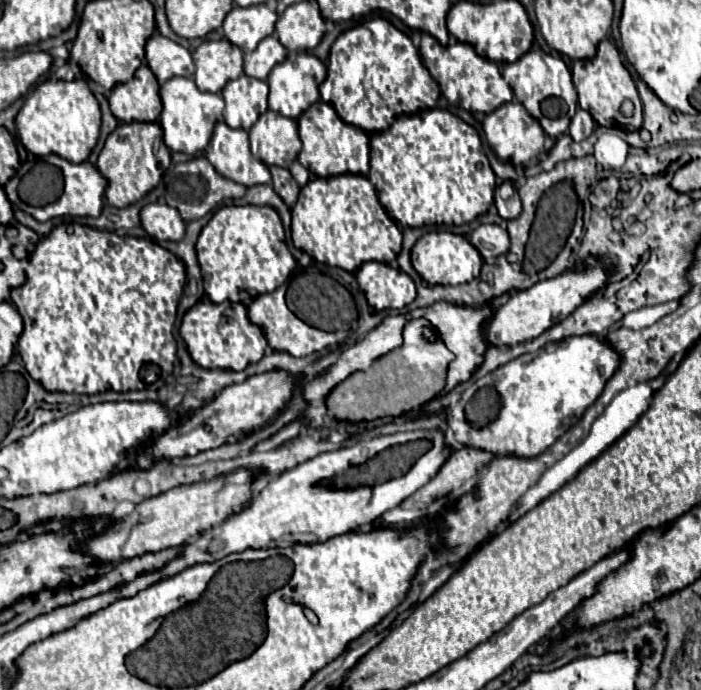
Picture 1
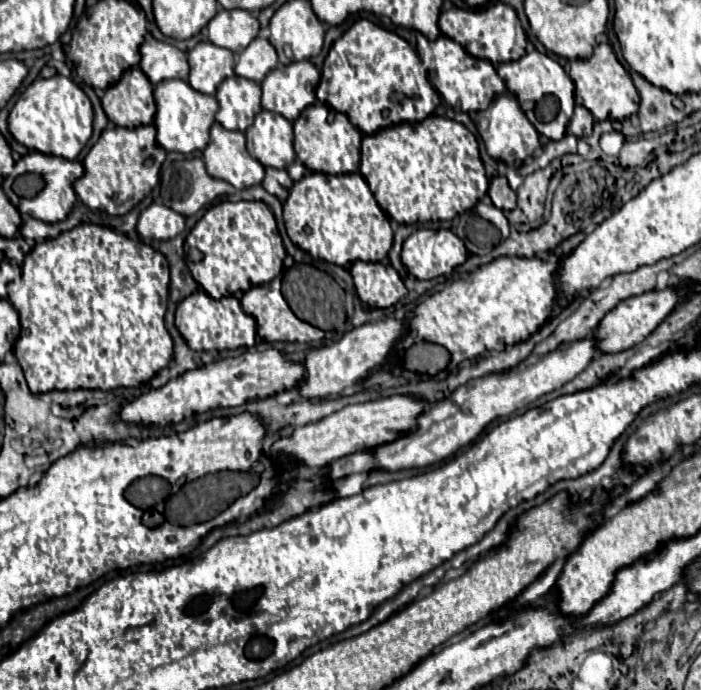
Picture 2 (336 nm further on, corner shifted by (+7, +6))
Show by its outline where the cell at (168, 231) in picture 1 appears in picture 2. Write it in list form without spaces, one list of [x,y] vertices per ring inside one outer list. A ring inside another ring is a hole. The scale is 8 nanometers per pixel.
[[[150,204],[138,218],[138,232],[150,240],[170,240],[184,230],[184,216],[164,204]]]

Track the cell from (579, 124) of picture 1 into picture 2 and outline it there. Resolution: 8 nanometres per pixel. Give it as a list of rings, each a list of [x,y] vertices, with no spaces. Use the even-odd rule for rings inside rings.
[[[576,106],[574,116],[572,116],[572,122],[568,126],[568,132],[574,134],[574,136],[578,136],[578,138],[586,138],[586,136],[592,134],[592,124],[594,124],[592,114],[586,108]]]

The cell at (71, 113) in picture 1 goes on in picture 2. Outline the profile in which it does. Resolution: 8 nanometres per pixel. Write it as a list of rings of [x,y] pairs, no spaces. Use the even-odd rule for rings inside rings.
[[[60,74],[44,80],[34,80],[16,100],[8,116],[10,134],[30,150],[76,160],[80,150],[92,136],[92,104],[88,96]]]

